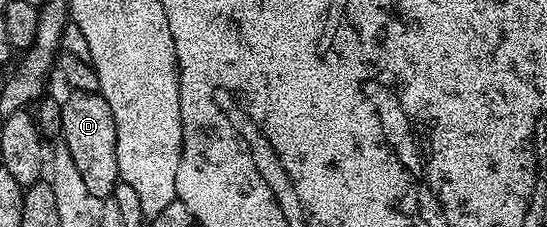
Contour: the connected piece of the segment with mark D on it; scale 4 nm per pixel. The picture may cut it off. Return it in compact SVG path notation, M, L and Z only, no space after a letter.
M72 90L70 94L68 99L62 100L61 141L69 147L90 198L95 201L112 198L116 185L121 181L117 169L117 129L113 109L109 109L109 101L105 101L98 91Z

